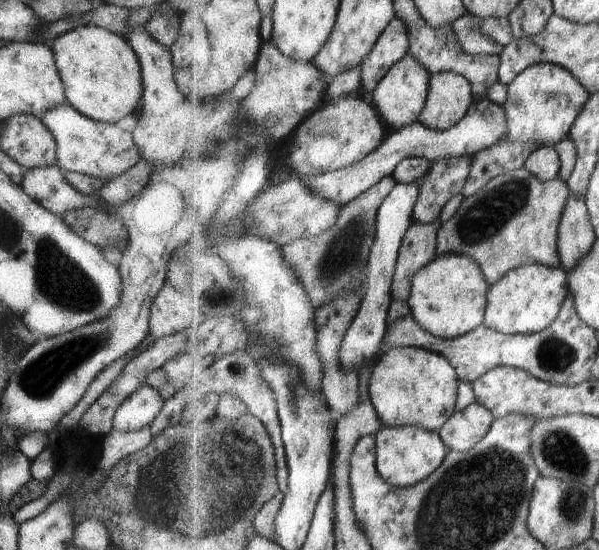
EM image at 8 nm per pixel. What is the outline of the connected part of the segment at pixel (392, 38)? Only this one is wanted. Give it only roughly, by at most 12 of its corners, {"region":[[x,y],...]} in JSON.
{"region":[[395,17],[360,67],[358,95],[372,95],[409,54],[406,24]]}

